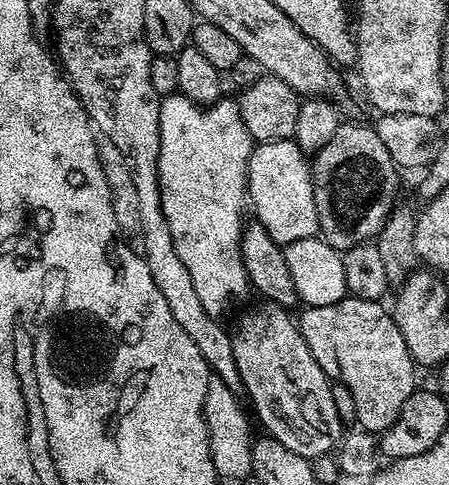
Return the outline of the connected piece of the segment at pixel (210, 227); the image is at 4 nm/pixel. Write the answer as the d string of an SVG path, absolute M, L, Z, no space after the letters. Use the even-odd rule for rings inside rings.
M181 93L170 94L164 97L159 104L159 127L161 128L161 152L159 153L159 191L161 192L161 208L165 220L169 224L169 232L173 236L173 248L177 256L181 256L181 264L185 264L185 269L189 272L189 277L193 279L193 288L197 288L197 296L201 299L201 304L205 304L205 312L216 316L223 316L226 310L231 310L249 291L249 275L247 266L243 263L243 251L241 249L241 239L245 233L245 217L243 218L243 205L248 205L247 189L247 165L250 162L250 154L253 149L253 139L251 133L247 131L243 123L243 117L239 114L239 102L230 96L224 96L217 102L210 104L200 104Z

